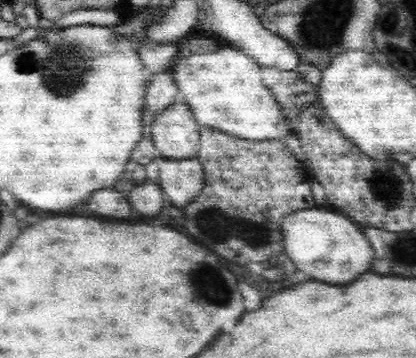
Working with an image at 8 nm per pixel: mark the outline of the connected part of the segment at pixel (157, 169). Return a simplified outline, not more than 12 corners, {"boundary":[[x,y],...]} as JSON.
{"boundary":[[197,155],[158,156],[152,172],[172,205],[192,203],[205,184]]}

